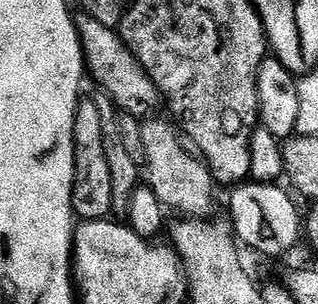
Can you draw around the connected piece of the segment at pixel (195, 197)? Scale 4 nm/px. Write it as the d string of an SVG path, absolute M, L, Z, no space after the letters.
M158 118L146 119L141 125L143 154L145 155L143 168L147 173L147 186L151 190L155 190L155 198L159 198L159 202L166 209L172 210L172 208L174 208L174 210L178 212L176 214L178 217L212 217L214 215L214 173L212 171L208 172L208 170L205 169L208 167L186 147L182 137L179 135L178 129L174 127L168 119L166 119L167 121L157 119Z

